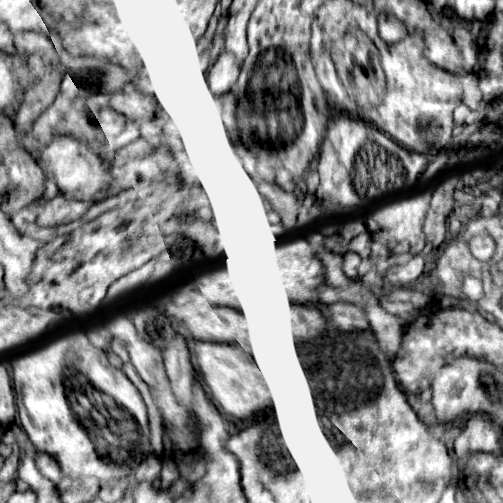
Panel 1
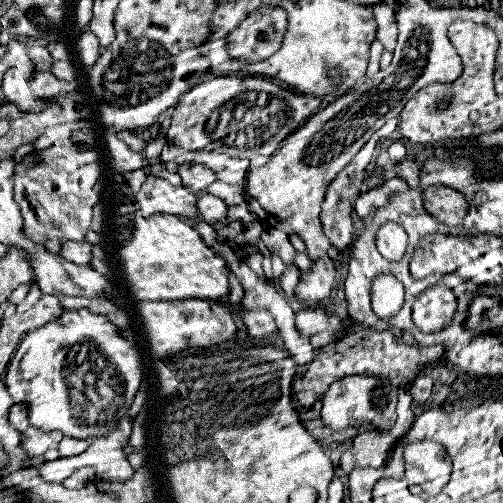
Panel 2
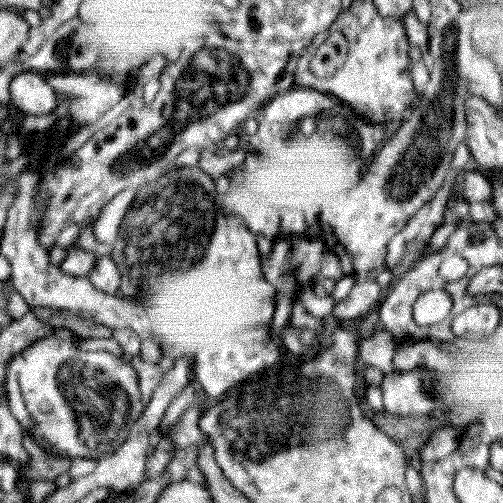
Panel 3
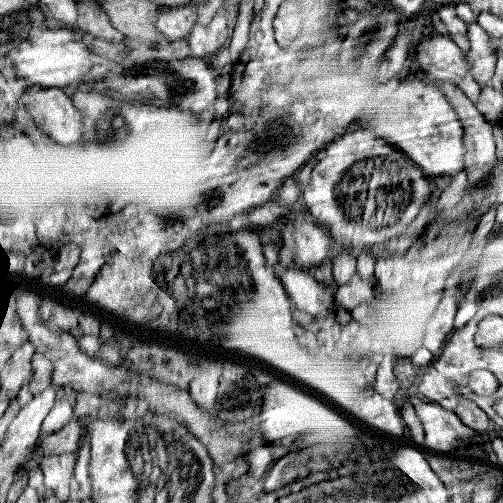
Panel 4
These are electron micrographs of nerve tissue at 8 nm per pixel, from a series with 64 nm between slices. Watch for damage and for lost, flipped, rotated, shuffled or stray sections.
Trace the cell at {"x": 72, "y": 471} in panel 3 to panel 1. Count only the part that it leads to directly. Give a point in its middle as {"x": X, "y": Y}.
{"x": 113, "y": 493}

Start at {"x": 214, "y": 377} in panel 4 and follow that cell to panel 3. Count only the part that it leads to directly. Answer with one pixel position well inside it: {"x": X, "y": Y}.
{"x": 130, "y": 340}

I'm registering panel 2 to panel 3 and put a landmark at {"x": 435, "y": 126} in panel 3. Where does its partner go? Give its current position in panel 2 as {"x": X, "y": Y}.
{"x": 374, "y": 103}

